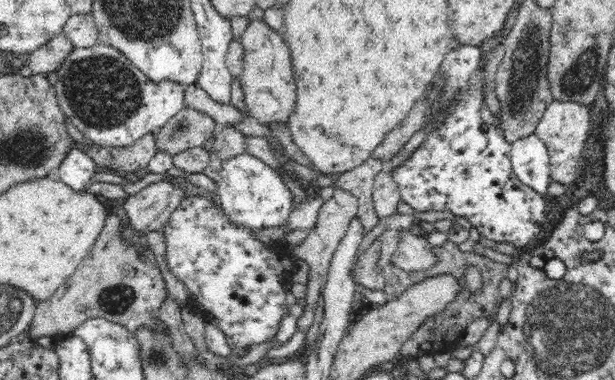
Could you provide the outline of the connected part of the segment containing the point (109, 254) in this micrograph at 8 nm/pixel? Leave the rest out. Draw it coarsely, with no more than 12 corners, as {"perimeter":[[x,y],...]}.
{"perimeter":[[114,211],[45,302],[29,339],[103,318],[156,328],[168,296],[147,243],[119,239]]}

